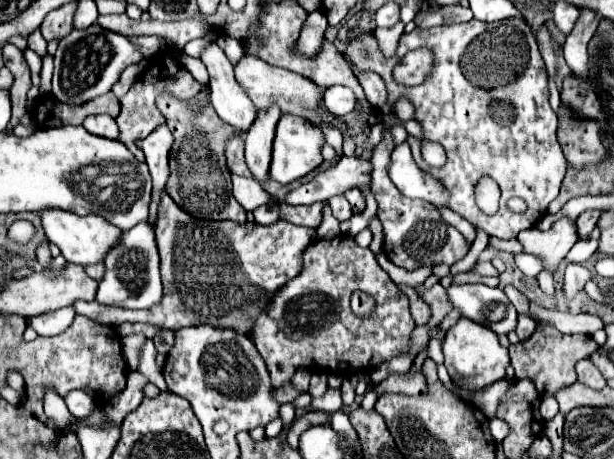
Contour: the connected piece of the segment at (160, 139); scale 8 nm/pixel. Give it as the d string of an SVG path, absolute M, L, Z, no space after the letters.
M167 125L157 127L147 139L143 139L141 149L147 157L147 165L153 177L153 193L151 193L151 205L149 205L149 217L147 223L155 225L157 221L157 207L161 193L165 189L165 183L169 179L169 151L173 147L173 135Z

